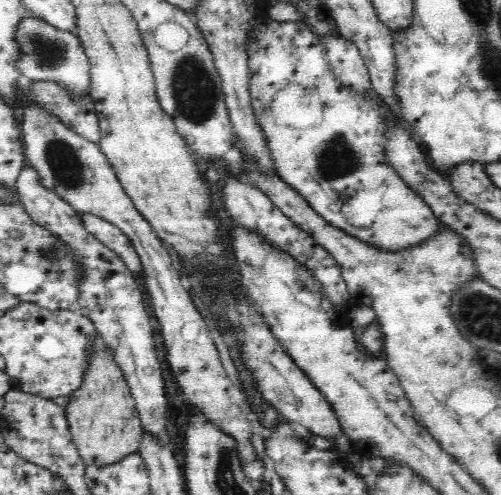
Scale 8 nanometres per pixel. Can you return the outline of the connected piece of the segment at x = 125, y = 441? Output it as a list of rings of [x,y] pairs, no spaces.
[[[98,334],[86,346],[89,357],[83,382],[68,394],[69,403],[64,408],[69,430],[79,454],[87,465],[114,465],[129,453],[139,451],[143,429],[135,409],[135,399],[126,383],[122,368],[114,359],[114,352]]]

